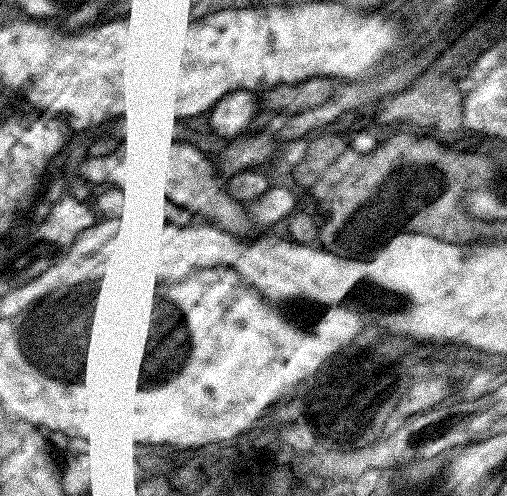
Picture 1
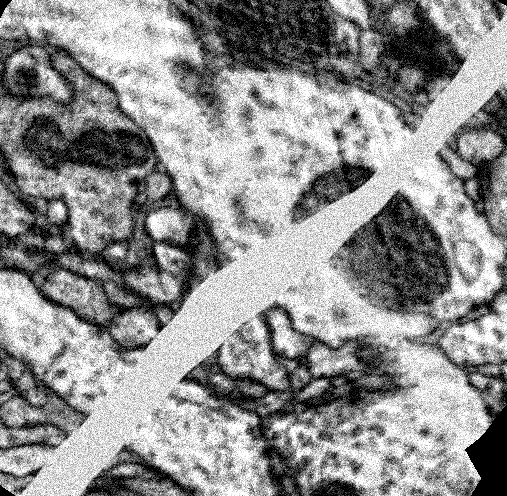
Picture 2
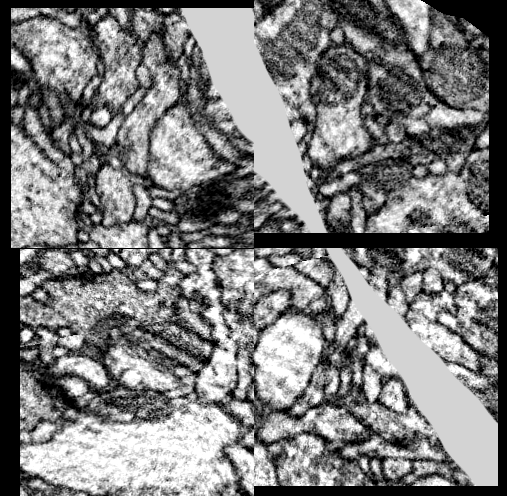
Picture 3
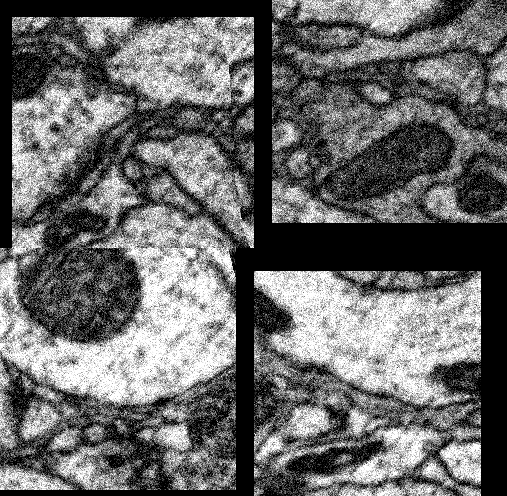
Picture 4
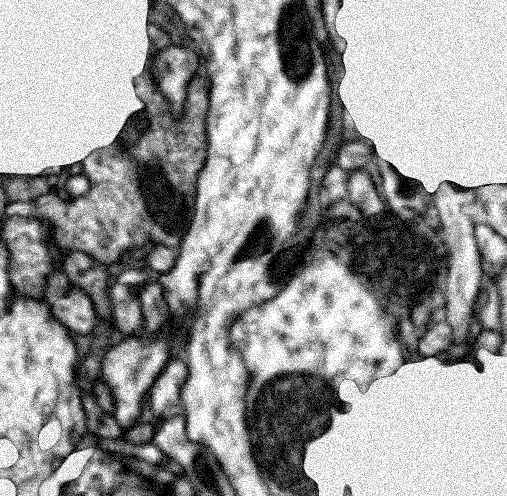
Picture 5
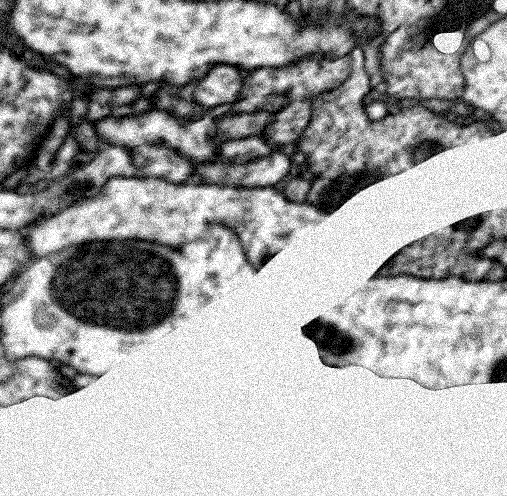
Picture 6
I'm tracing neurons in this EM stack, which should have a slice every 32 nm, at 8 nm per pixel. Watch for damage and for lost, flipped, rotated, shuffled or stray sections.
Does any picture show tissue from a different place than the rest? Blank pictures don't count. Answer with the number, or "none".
3

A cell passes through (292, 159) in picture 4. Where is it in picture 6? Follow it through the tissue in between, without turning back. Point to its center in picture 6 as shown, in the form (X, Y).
(297, 189)

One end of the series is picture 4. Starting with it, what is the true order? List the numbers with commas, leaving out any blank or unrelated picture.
4, 1, 2, 5, 6

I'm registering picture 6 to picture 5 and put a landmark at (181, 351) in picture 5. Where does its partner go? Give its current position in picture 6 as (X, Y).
(203, 176)

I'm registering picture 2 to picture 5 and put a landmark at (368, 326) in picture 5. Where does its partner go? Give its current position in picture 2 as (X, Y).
(318, 96)

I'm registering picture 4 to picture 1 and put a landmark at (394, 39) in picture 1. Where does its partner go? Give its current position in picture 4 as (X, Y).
(429, 1)

